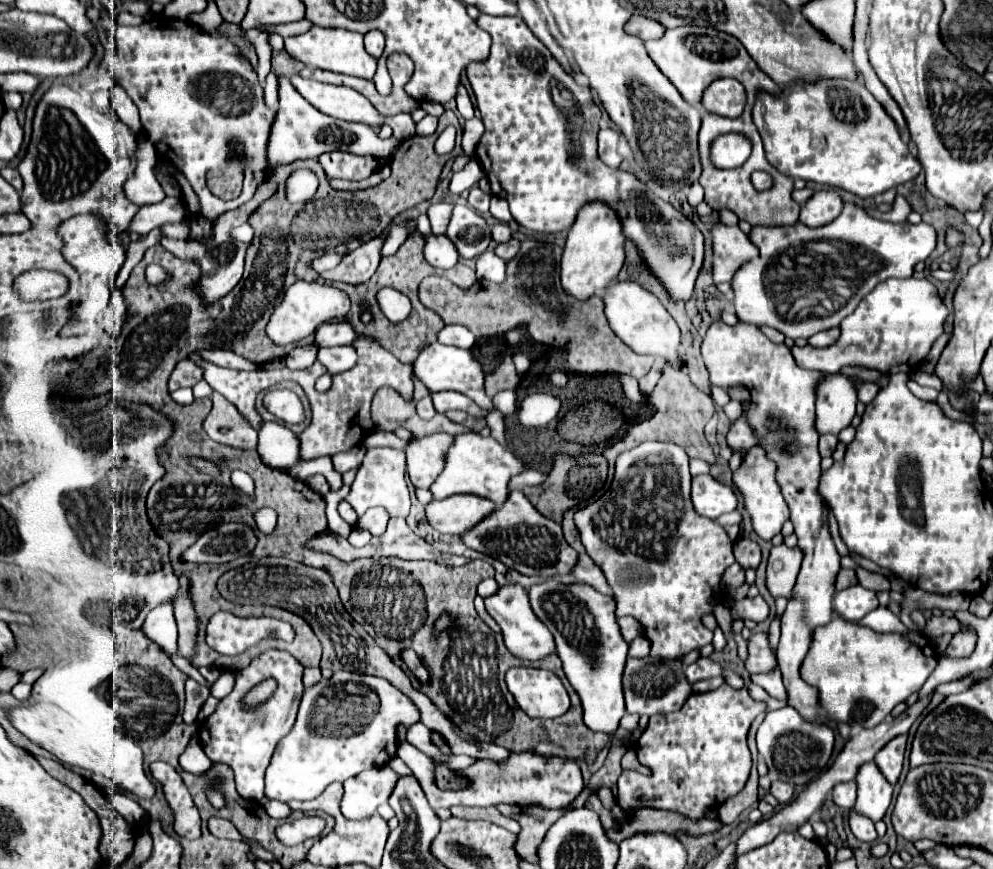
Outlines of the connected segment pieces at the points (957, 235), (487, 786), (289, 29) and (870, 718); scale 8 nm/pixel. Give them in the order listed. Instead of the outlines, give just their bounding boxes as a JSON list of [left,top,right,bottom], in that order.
[[945,226,965,250],[397,730,585,810],[259,19,313,38],[801,618,937,728]]

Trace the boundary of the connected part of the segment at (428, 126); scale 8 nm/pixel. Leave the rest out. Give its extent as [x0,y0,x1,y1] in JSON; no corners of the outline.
[417,114,437,136]

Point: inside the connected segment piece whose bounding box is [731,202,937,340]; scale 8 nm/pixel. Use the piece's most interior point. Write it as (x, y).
(805, 280)

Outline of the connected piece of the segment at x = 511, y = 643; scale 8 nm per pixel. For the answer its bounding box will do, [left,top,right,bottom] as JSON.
[485,584,555,662]

